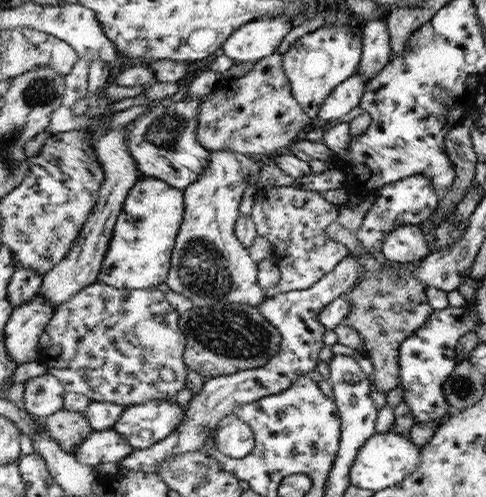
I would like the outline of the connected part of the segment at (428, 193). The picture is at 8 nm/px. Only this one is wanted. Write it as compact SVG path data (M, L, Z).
M415 174L401 181L389 183L375 194L376 200L373 207L367 211L361 228L356 233L359 244L363 250L373 256L374 250L382 247L382 240L388 232L401 223L420 225L424 223L438 209L440 195L424 174Z

